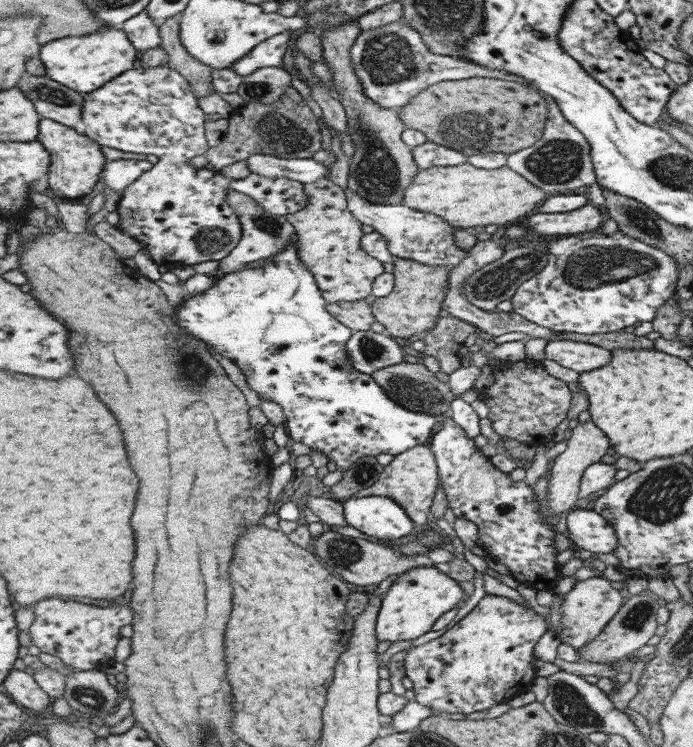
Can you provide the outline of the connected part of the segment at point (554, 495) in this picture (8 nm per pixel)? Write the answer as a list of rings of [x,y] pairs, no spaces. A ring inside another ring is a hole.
[[[591,419],[587,422],[579,423],[573,430],[567,442],[567,448],[556,456],[551,468],[550,477],[547,480],[547,506],[545,515],[549,520],[557,516],[566,516],[571,510],[575,509],[575,504],[579,500],[581,484],[586,470],[595,463],[601,462],[603,454],[607,454],[611,448],[611,440],[605,436],[601,428],[597,428]],[[552,517],[552,518],[551,518]]]

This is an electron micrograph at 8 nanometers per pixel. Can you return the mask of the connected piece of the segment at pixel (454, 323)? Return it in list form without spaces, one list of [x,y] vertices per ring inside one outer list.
[[[444,313],[437,322],[435,328],[423,332],[421,339],[425,342],[425,347],[421,354],[435,357],[439,361],[441,371],[453,374],[461,368],[461,348],[465,344],[465,340],[475,334],[476,326]]]

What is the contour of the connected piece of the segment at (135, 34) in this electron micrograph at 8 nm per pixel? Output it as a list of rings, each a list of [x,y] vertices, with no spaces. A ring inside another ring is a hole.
[[[147,10],[127,20],[121,28],[141,53],[162,44],[160,26]]]

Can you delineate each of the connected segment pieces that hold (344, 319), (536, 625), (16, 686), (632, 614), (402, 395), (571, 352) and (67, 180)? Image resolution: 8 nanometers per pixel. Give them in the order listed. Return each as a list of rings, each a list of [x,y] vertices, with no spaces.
[[[364,299],[349,302],[328,304],[331,313],[345,326],[359,331],[370,331],[373,322],[376,321],[373,308]]]
[[[492,595],[483,597],[471,612],[440,638],[413,647],[407,653],[406,676],[413,681],[415,702],[438,713],[471,714],[489,710],[496,704],[506,703],[515,696],[529,692],[537,680],[532,659],[536,658],[535,645],[549,632],[545,620],[547,619],[534,612],[532,608],[524,608],[509,598]]]
[[[13,669],[5,679],[4,687],[9,696],[31,713],[45,710],[54,699],[43,690],[29,669]]]
[[[643,592],[631,597],[626,604],[623,604],[621,611],[614,616],[606,630],[593,643],[576,649],[579,656],[583,660],[593,661],[593,663],[611,663],[643,648],[655,636],[657,608],[659,608],[659,596],[653,592]]]
[[[402,363],[385,367],[373,372],[372,375],[373,378],[386,389],[386,392],[393,400],[413,412],[423,412],[423,414],[433,414],[433,416],[437,416],[437,414],[447,414],[456,399],[453,390],[451,390],[451,386],[446,382],[441,382],[441,380],[437,378],[437,374],[431,372],[431,370],[422,363]]]
[[[564,338],[548,341],[545,347],[545,358],[556,361],[561,367],[570,368],[580,374],[609,364],[611,352],[605,348],[599,348],[596,344]]]
[[[43,119],[40,124],[38,142],[41,142],[51,154],[52,163],[48,174],[49,187],[56,200],[69,200],[81,198],[93,192],[103,169],[108,163],[104,156],[102,146],[90,136],[84,135],[77,127],[60,124],[58,121]]]

